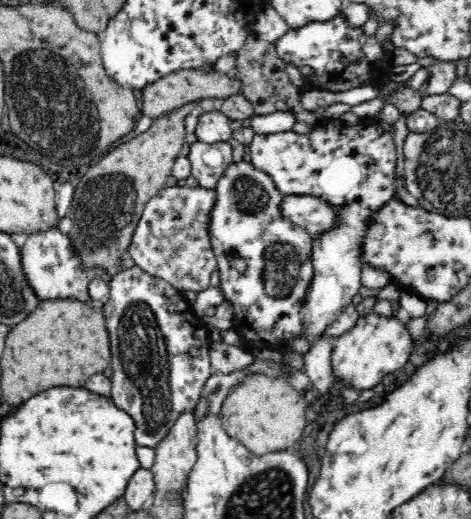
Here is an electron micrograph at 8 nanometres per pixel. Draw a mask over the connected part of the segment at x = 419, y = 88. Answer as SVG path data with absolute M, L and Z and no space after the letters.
M438 62L428 67L419 67L408 80L408 87L416 90L423 98L449 92L455 81L455 64Z

